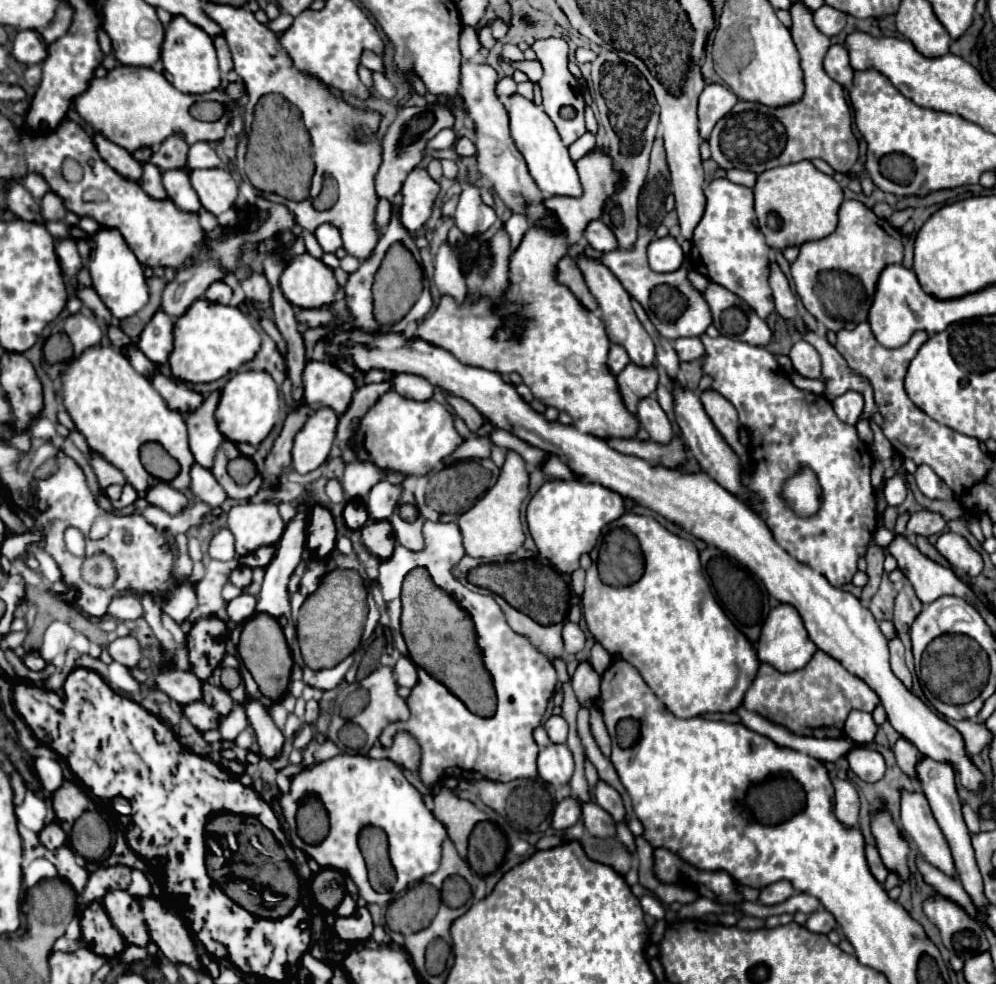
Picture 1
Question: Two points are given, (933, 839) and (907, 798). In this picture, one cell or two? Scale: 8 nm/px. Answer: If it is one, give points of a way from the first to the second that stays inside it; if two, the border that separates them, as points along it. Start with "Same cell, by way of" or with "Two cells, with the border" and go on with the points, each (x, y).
Same cell, by way of (919, 817)

